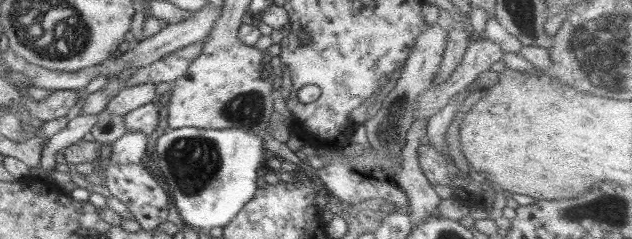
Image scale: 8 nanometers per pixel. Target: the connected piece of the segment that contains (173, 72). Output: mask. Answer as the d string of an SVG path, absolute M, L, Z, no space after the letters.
M204 42L193 43L187 45L169 55L161 56L157 61L150 63L146 66L141 66L135 75L132 75L129 79L126 79L127 86L134 86L137 84L161 82L174 83L190 68L190 65L199 54L203 52Z

